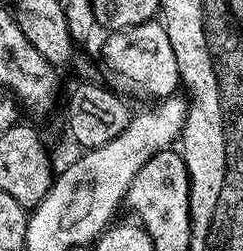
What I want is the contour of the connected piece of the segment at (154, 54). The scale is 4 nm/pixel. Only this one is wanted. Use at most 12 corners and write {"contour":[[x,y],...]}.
{"contour":[[163,21],[111,31],[110,73],[153,99],[181,85]]}

